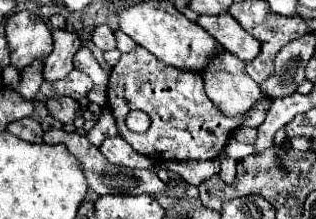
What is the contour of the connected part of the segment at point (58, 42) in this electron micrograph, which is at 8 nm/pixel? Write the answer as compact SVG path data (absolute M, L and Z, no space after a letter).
M54 30L52 32L53 50L46 60L44 66L44 80L46 82L56 82L68 76L70 70L74 70L72 56L80 50L82 42L78 34L68 32L68 30Z

